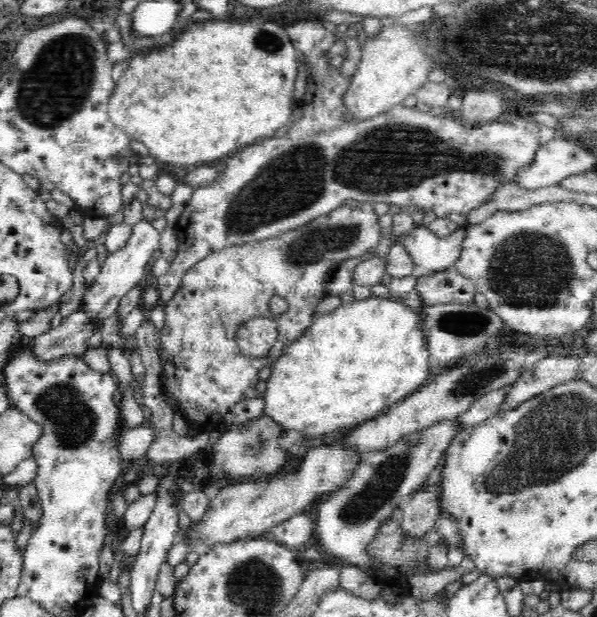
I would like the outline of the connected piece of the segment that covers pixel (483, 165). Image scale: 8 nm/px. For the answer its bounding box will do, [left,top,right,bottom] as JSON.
[157,19,541,304]

